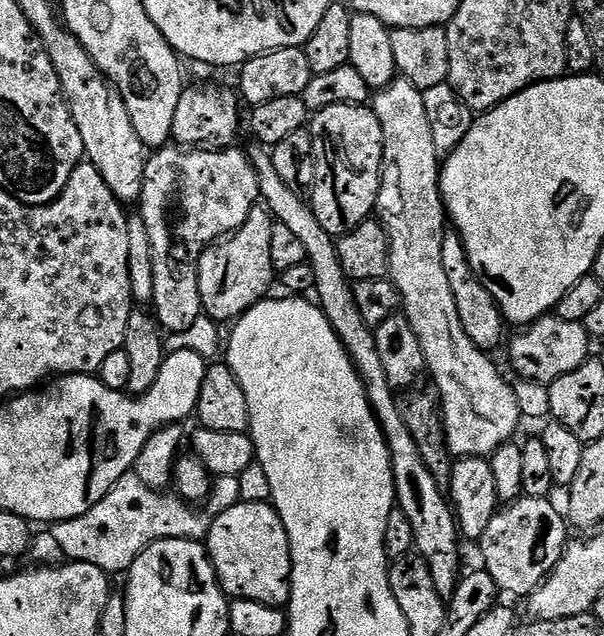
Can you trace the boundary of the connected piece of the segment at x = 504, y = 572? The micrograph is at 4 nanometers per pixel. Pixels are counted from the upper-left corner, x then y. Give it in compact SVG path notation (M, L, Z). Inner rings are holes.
M520 496L516 501L498 508L487 525L487 531L479 542L481 557L485 560L484 572L495 579L502 594L514 593L521 599L528 598L546 579L565 554L571 537L566 518L544 497Z

